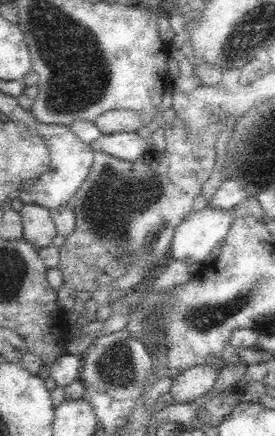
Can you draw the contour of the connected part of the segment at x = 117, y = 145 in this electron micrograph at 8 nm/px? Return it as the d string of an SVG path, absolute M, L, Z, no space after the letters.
M130 132L130 134L108 134L108 136L100 136L98 142L102 144L102 150L110 156L122 158L122 160L130 160L132 164L140 158L144 158L150 152L148 140L142 138L138 132Z

